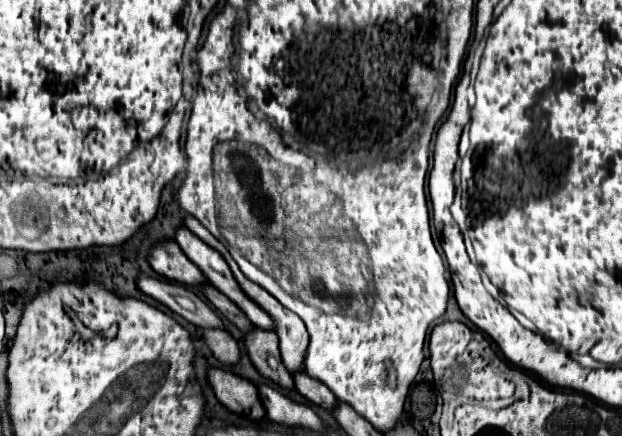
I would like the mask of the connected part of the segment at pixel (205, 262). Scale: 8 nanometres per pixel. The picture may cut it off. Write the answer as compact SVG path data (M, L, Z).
M180 226L174 232L174 240L178 242L178 246L186 254L186 258L200 268L204 278L214 288L218 288L224 296L228 296L246 314L246 318L254 326L272 330L272 320L268 318L268 314L264 314L264 310L260 310L254 302L250 302L250 298L246 298L246 294L240 290L240 286L236 286L226 260L214 248L204 244L196 234L192 234L184 226Z

